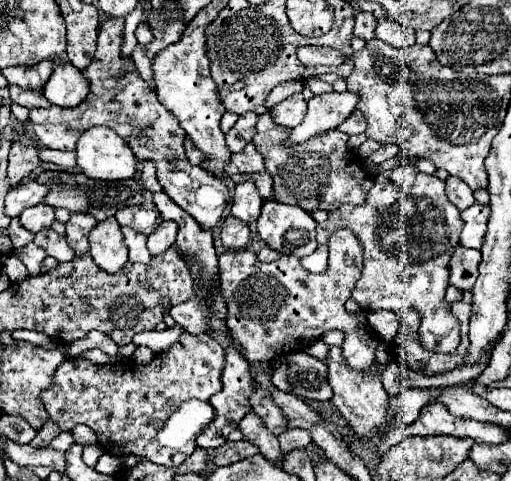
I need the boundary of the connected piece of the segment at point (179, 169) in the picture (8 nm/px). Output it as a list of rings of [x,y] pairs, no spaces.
[[[108,18],[98,28],[98,48],[88,68],[82,70],[84,78],[90,84],[88,98],[76,108],[34,108],[30,112],[30,122],[34,134],[42,142],[42,146],[50,150],[74,150],[80,134],[92,126],[108,126],[116,130],[132,148],[136,158],[152,160],[156,166],[156,176],[164,192],[186,210],[202,228],[212,230],[228,204],[228,188],[226,184],[208,174],[202,166],[192,166],[184,152],[186,132],[178,124],[178,120],[158,102],[156,94],[150,86],[140,78],[132,56],[122,54],[124,42],[124,20]]]

